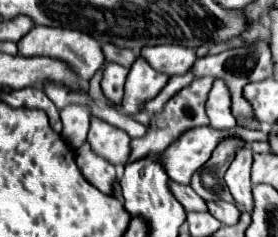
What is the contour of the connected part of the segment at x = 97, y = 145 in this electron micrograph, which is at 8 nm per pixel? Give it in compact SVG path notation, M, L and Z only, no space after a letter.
M91 118L91 130L87 136L91 150L109 160L113 166L125 166L131 154L131 138L123 130L109 126L97 118Z

